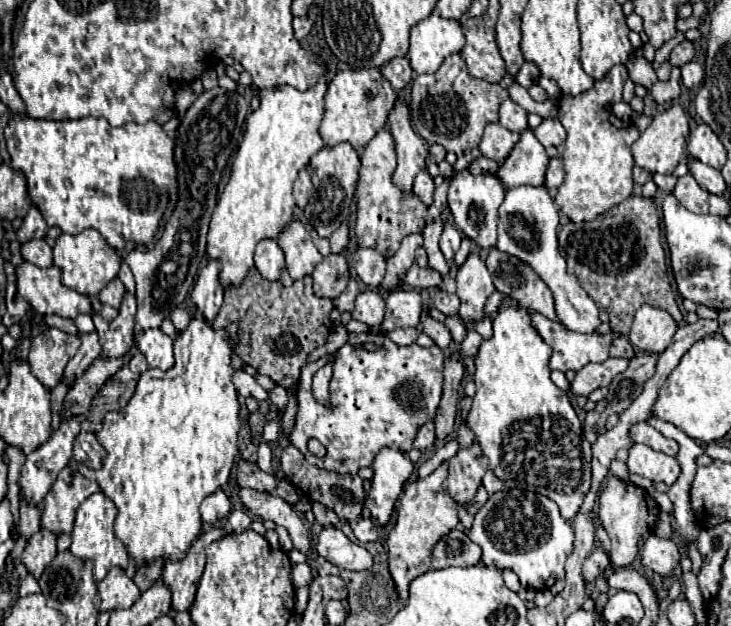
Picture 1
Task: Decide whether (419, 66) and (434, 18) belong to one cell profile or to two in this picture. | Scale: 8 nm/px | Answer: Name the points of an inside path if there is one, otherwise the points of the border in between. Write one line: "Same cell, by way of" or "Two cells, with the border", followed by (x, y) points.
Same cell, by way of (428, 59)

